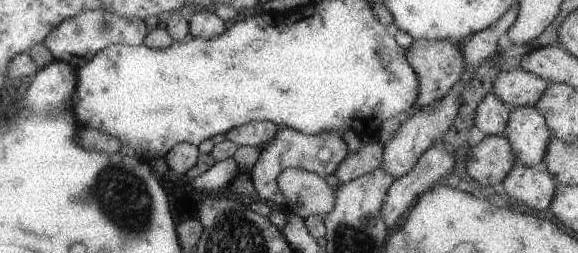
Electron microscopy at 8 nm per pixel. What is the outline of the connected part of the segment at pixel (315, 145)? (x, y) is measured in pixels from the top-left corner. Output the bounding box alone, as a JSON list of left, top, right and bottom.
[249,126,349,206]

